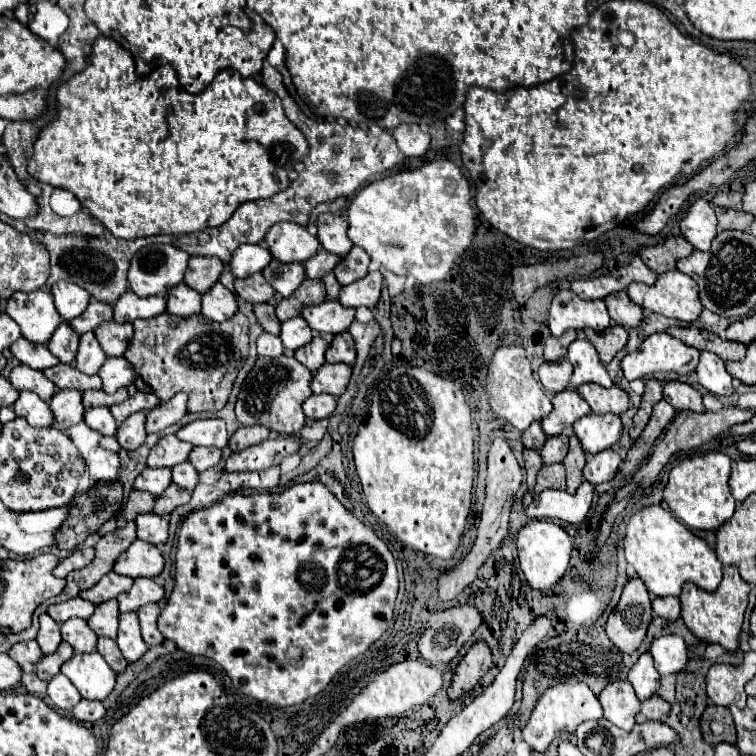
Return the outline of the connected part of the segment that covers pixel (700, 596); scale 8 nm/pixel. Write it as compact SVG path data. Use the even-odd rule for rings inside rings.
M724 566L724 578L714 592L706 592L696 584L686 582L680 594L682 620L692 630L692 634L702 642L708 642L708 644L720 642L726 650L734 652L738 648L738 636L740 636L740 626L748 604L748 592L750 592L750 586L740 578L736 566Z

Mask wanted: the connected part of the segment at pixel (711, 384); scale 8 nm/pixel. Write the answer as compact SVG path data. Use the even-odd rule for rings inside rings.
M700 352L696 376L698 382L716 396L730 396L734 392L732 376L726 372L724 360L712 352Z

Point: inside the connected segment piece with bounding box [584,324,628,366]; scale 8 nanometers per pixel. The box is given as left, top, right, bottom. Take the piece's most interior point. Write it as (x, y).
(608, 342)

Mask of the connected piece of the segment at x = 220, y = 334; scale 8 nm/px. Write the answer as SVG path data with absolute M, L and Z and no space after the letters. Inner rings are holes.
M164 312L154 318L148 318L148 320L138 318L138 320L134 320L134 336L124 352L124 358L132 364L134 372L144 380L144 384L150 388L150 392L154 392L162 402L170 400L176 392L188 394L188 412L222 410L226 406L228 394L232 390L234 374L244 364L246 356L248 356L248 318L240 312L236 312L230 320L226 320L222 324L212 322L200 314L178 318L178 316ZM146 336L156 336L158 344L154 350L148 350L142 346L142 340Z

